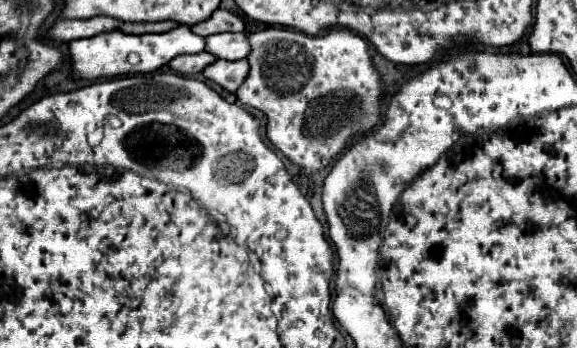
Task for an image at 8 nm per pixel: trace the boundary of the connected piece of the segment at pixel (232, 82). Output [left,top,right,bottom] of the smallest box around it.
[203,59,249,93]

